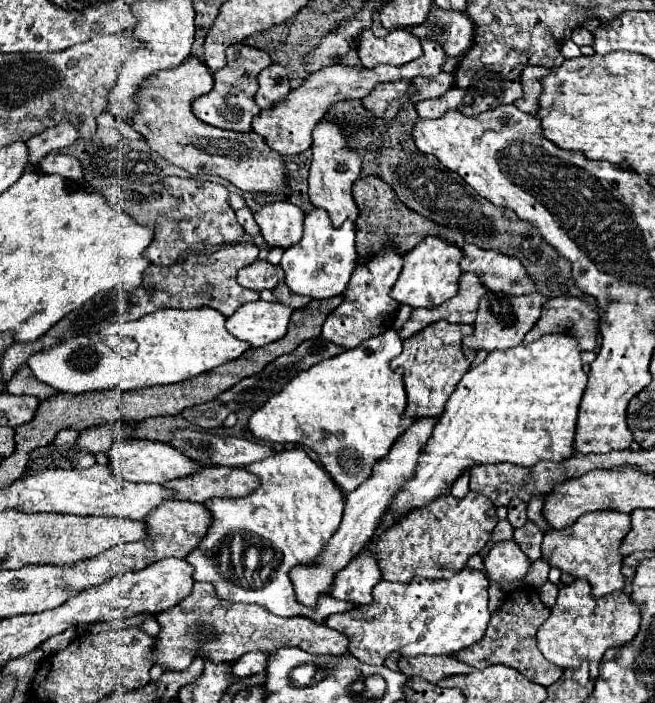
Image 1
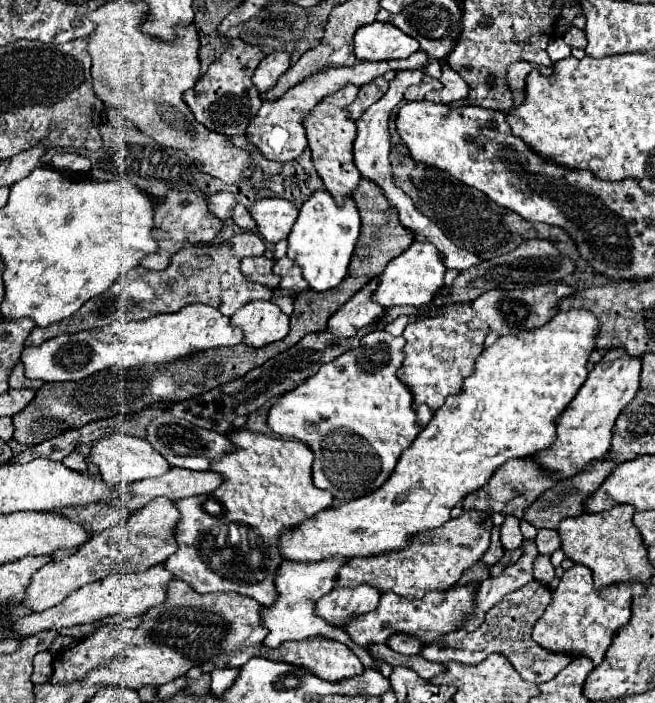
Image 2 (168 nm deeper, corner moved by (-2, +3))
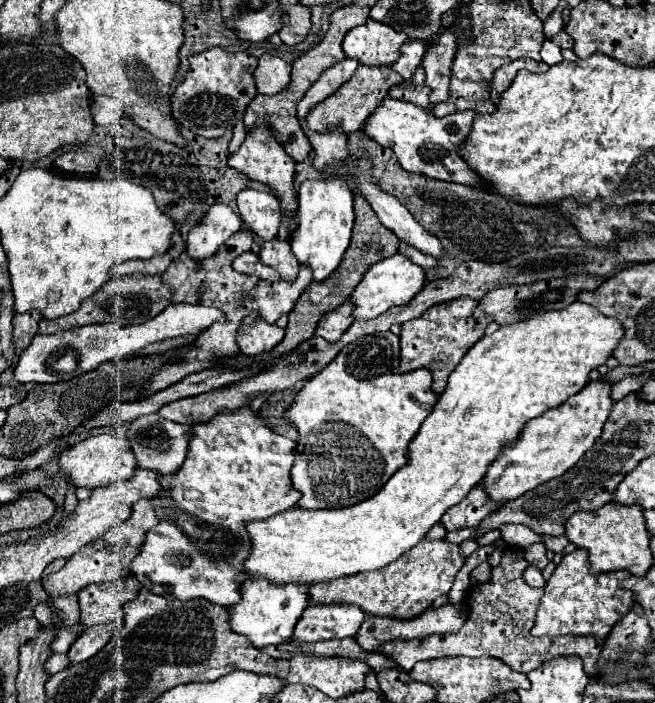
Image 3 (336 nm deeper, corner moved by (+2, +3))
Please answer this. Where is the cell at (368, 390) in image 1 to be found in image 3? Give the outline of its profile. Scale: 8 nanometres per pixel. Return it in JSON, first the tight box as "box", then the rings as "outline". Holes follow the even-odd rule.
{"box":[287,332,437,510],"outline":[[[383,332],[383,334],[371,334],[371,336],[363,336],[351,344],[347,344],[333,362],[329,362],[319,374],[315,374],[315,378],[311,378],[301,392],[297,394],[295,402],[291,404],[291,408],[287,410],[287,422],[293,422],[299,430],[299,440],[297,440],[297,448],[295,448],[295,462],[291,466],[291,486],[295,486],[295,490],[301,492],[301,498],[297,502],[299,508],[305,510],[321,510],[321,508],[347,508],[347,506],[355,506],[371,496],[377,494],[377,490],[381,490],[385,486],[385,482],[407,462],[407,448],[409,442],[413,440],[413,436],[419,432],[421,422],[431,414],[435,402],[437,402],[437,394],[431,390],[431,372],[429,370],[413,370],[413,372],[397,372],[399,366],[399,338],[393,332]]]}

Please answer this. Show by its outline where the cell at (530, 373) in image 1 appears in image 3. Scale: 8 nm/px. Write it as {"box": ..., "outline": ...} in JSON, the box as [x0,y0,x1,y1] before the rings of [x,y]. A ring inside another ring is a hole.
{"box":[243,302,623,584],"outline":[[[573,302],[563,310],[535,314],[533,318],[505,324],[489,336],[485,334],[451,372],[445,392],[439,396],[431,416],[421,424],[421,430],[409,444],[409,462],[389,478],[383,490],[367,502],[351,508],[291,508],[267,520],[249,522],[247,534],[251,554],[243,564],[243,572],[251,578],[265,578],[273,584],[315,584],[379,570],[397,560],[425,538],[445,510],[459,504],[469,490],[481,482],[489,462],[495,460],[501,446],[515,440],[531,418],[541,416],[583,390],[589,382],[589,372],[597,370],[613,356],[623,334],[623,324],[617,318],[603,316],[597,308],[583,302]]]}

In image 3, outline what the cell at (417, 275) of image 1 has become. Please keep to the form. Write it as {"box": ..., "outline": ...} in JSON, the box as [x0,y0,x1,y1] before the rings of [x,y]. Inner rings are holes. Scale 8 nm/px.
{"box":[349,254,425,320],"outline":[[[395,254],[391,258],[385,258],[377,264],[373,264],[363,280],[357,284],[357,288],[353,290],[353,294],[349,296],[353,308],[353,318],[355,320],[371,320],[377,318],[379,314],[387,312],[393,306],[401,306],[407,304],[425,284],[425,272],[423,268],[419,268],[417,264],[413,264],[409,258],[405,258],[403,254]]]}

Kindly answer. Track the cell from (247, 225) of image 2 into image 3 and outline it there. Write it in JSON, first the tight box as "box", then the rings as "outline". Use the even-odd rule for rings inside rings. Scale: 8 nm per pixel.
{"box":[187,204,243,260],"outline":[[[225,204],[211,206],[203,218],[189,230],[187,254],[193,260],[205,260],[213,256],[219,246],[235,232],[243,228],[241,218]]]}

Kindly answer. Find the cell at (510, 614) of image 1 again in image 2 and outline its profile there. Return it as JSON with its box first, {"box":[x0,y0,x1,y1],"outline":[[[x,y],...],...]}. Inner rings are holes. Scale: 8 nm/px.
{"box":[421,580,573,684],"outline":[[[533,580],[533,582],[525,584],[523,588],[503,596],[503,600],[485,614],[483,624],[475,632],[459,630],[459,632],[447,634],[439,642],[425,646],[421,650],[421,656],[431,662],[441,662],[441,664],[451,662],[451,660],[461,662],[461,664],[479,664],[489,654],[497,652],[497,654],[503,654],[505,658],[509,658],[509,662],[521,674],[521,678],[525,678],[527,682],[533,682],[533,684],[543,684],[547,680],[555,678],[573,660],[567,654],[551,654],[551,652],[543,650],[531,638],[531,630],[533,630],[535,622],[543,616],[543,610],[549,604],[551,604],[551,590],[545,584]]]}

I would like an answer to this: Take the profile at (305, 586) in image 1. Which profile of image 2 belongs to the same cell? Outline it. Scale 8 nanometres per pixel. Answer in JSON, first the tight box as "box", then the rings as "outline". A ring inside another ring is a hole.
{"box":[263,558,377,668],"outline":[[[327,558],[327,562],[285,562],[285,560],[281,562],[279,576],[275,578],[275,586],[277,586],[279,598],[277,598],[277,602],[273,606],[263,608],[263,626],[269,628],[269,634],[263,640],[265,646],[277,648],[279,644],[289,642],[289,640],[303,640],[303,638],[309,638],[309,636],[327,636],[327,638],[339,640],[345,646],[349,646],[359,656],[359,660],[363,662],[365,668],[375,668],[377,666],[369,658],[367,650],[355,646],[351,642],[351,638],[343,630],[327,626],[327,622],[323,622],[323,618],[319,618],[315,614],[315,602],[321,596],[329,594],[331,588],[335,588],[335,578],[337,578],[337,574],[339,574],[339,570],[341,570],[341,566],[345,562],[347,562],[347,558],[343,558],[343,560]]]}

